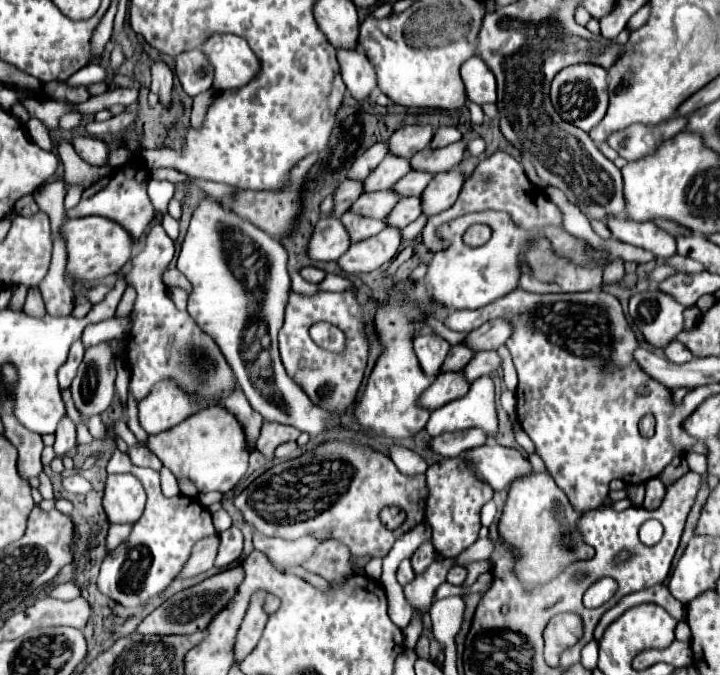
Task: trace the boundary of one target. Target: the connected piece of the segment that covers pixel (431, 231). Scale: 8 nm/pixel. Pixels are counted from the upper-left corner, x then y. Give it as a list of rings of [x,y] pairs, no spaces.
[[[496,152],[488,158],[484,158],[478,168],[474,170],[474,174],[464,182],[462,190],[460,190],[460,196],[458,200],[454,202],[454,206],[450,206],[448,210],[428,218],[428,224],[424,228],[424,244],[426,248],[438,252],[440,248],[446,248],[446,240],[438,238],[436,236],[436,230],[440,228],[440,224],[446,224],[454,218],[460,218],[468,212],[480,212],[484,208],[492,208],[492,210],[504,210],[512,216],[512,220],[526,228],[526,230],[532,230],[536,226],[546,226],[546,224],[556,224],[556,226],[562,226],[562,220],[560,220],[560,212],[558,208],[544,196],[544,192],[538,192],[528,176],[524,174],[524,168],[520,162],[516,162],[512,156],[504,154],[504,152]]]

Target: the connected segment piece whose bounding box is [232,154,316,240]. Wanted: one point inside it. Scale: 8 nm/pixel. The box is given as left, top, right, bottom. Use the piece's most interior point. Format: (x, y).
(274, 211)

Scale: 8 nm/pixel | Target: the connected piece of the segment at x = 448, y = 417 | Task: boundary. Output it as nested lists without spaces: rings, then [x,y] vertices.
[[[480,376],[474,380],[466,396],[434,410],[426,424],[430,436],[466,428],[480,428],[488,438],[494,438],[498,434],[494,382],[490,376]]]

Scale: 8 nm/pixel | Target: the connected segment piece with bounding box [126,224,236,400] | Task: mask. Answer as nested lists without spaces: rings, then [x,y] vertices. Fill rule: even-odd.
[[[154,224],[146,236],[146,246],[138,256],[132,258],[132,268],[128,272],[128,284],[138,292],[132,318],[132,334],[126,340],[128,348],[128,366],[132,372],[130,390],[136,400],[148,396],[152,386],[158,380],[170,378],[184,392],[198,394],[200,398],[220,400],[236,386],[232,368],[224,360],[220,348],[198,324],[188,316],[188,312],[178,312],[174,302],[168,296],[168,290],[162,282],[162,274],[174,258],[174,242],[168,238],[160,224]]]

